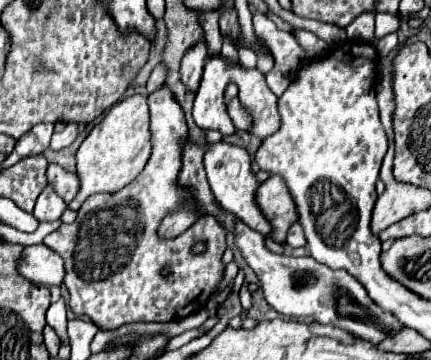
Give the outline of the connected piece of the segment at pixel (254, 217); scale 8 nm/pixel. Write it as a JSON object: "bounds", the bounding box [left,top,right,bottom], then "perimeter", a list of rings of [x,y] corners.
{"bounds":[203,142,271,238],"perimeter":[[[217,142],[217,144],[209,146],[203,162],[205,162],[209,186],[217,198],[217,202],[221,204],[221,208],[235,214],[239,220],[245,220],[245,224],[249,224],[249,228],[253,228],[253,230],[261,232],[265,238],[269,238],[271,236],[271,224],[263,216],[263,212],[259,210],[257,200],[255,200],[259,182],[251,170],[251,156],[247,154],[247,150],[239,148],[239,146],[231,146],[227,142]]]}

